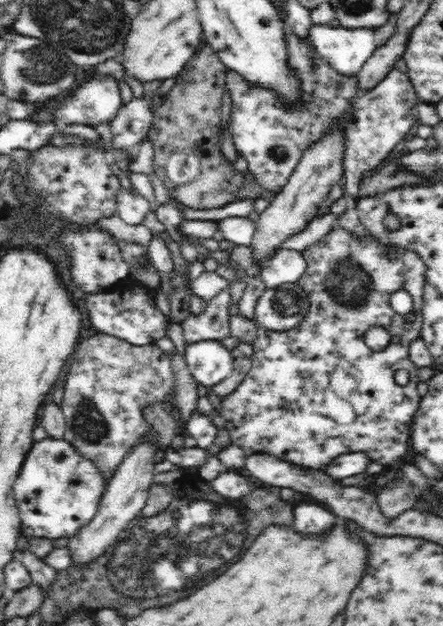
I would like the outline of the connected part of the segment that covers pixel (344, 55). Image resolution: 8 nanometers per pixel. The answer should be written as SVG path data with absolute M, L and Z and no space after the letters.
M315 25L310 29L311 41L316 47L316 52L323 57L332 69L344 76L356 76L363 67L364 62L373 55L378 48L374 39L376 30L372 29L346 29L344 27L332 27L330 25Z

